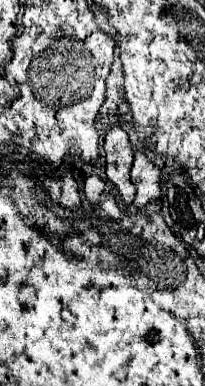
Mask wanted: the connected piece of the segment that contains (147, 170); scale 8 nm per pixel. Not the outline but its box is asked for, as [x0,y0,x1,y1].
[131,150,161,208]

